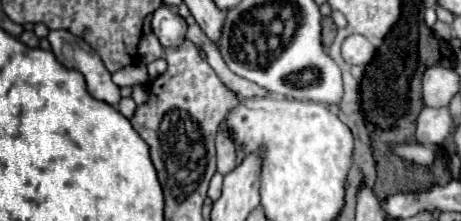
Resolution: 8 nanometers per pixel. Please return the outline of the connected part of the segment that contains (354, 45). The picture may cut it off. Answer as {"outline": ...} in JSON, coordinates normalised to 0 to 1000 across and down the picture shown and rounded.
{"outline":[[[759,158],[742,195],[742,258],[759,294],[794,294],[811,249],[811,204],[790,158]]]}

